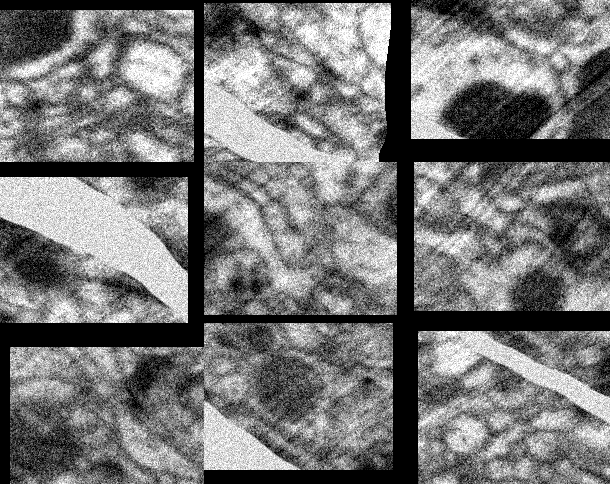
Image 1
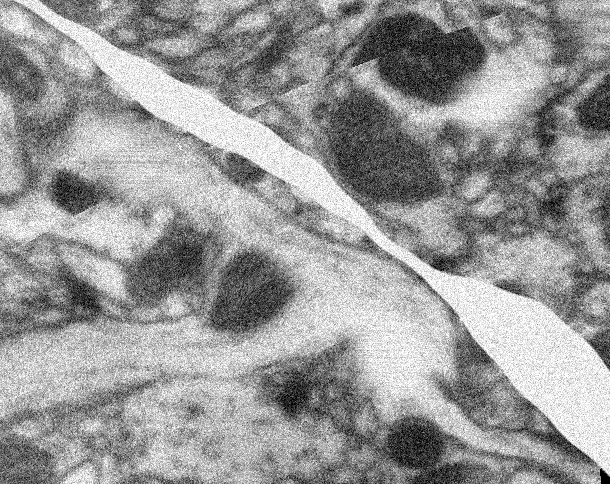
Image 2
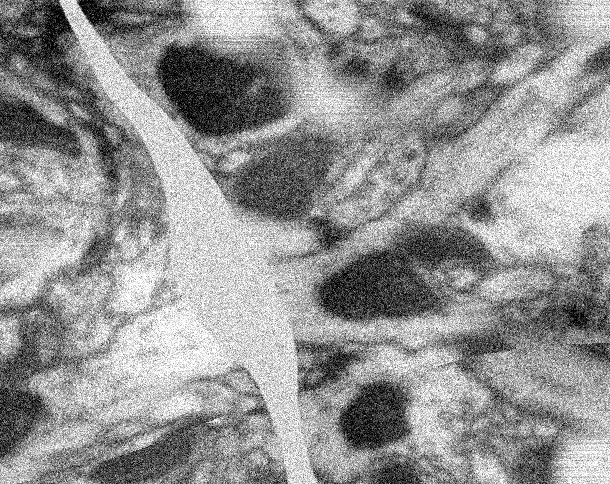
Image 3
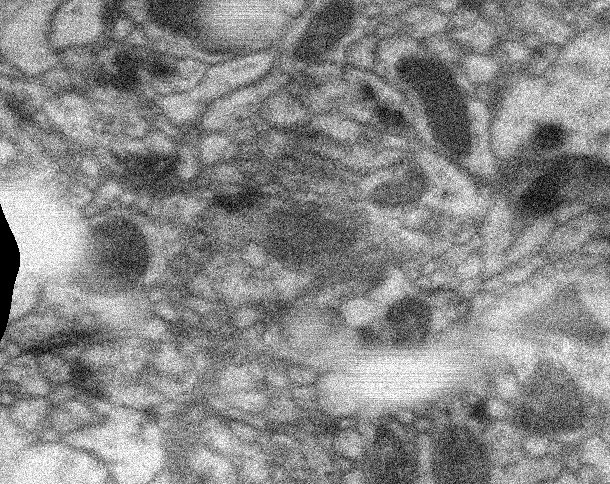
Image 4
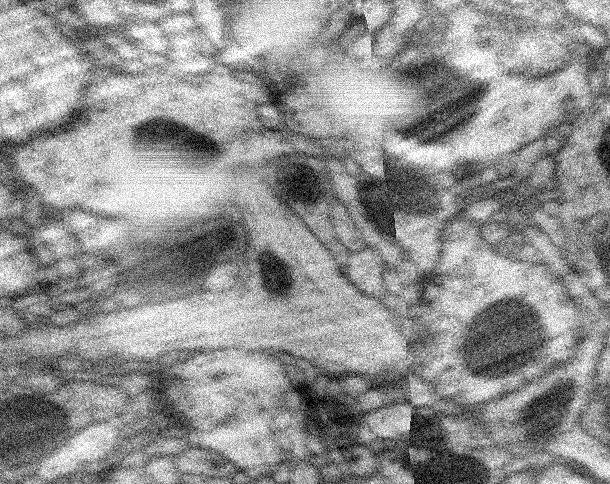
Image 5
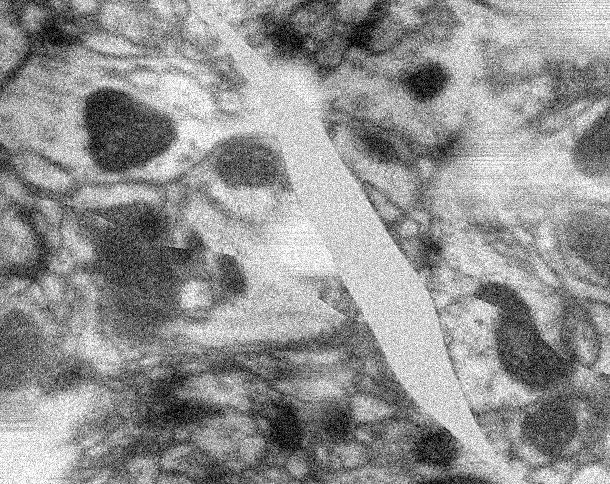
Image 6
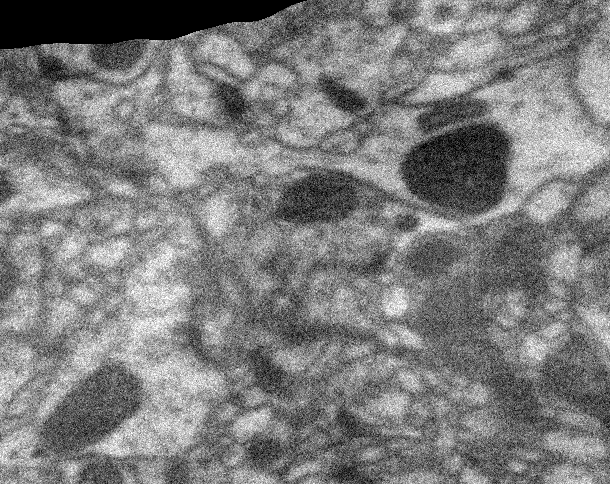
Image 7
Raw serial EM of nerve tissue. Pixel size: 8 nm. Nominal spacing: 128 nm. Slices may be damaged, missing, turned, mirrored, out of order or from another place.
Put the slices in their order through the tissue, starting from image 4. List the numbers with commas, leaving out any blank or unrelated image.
4, 1, 7, 6, 5, 2, 3

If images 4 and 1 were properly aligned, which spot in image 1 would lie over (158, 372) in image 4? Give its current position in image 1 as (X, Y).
(243, 84)

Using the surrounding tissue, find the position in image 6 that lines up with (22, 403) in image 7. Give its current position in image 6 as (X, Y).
(580, 339)

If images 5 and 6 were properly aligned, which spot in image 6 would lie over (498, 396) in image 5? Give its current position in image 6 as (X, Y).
(522, 394)

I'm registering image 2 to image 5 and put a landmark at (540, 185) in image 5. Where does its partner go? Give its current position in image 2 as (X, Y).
(533, 146)

